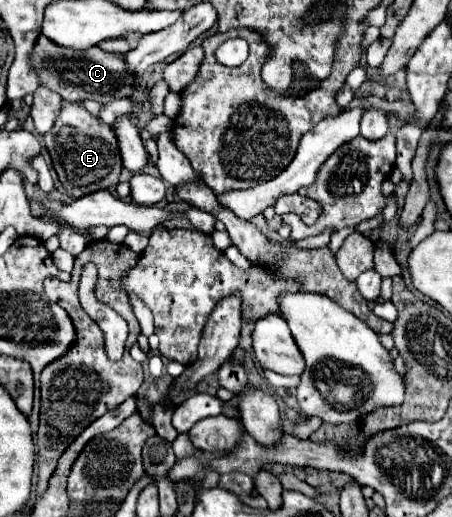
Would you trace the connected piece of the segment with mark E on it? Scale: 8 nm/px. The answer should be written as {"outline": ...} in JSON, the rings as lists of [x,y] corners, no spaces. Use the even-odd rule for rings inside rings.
{"outline":[[[63,103],[63,111],[53,129],[45,133],[45,147],[51,153],[59,181],[75,199],[99,189],[111,189],[119,183],[123,159],[119,155],[115,131],[111,125],[89,115],[79,103]]]}

